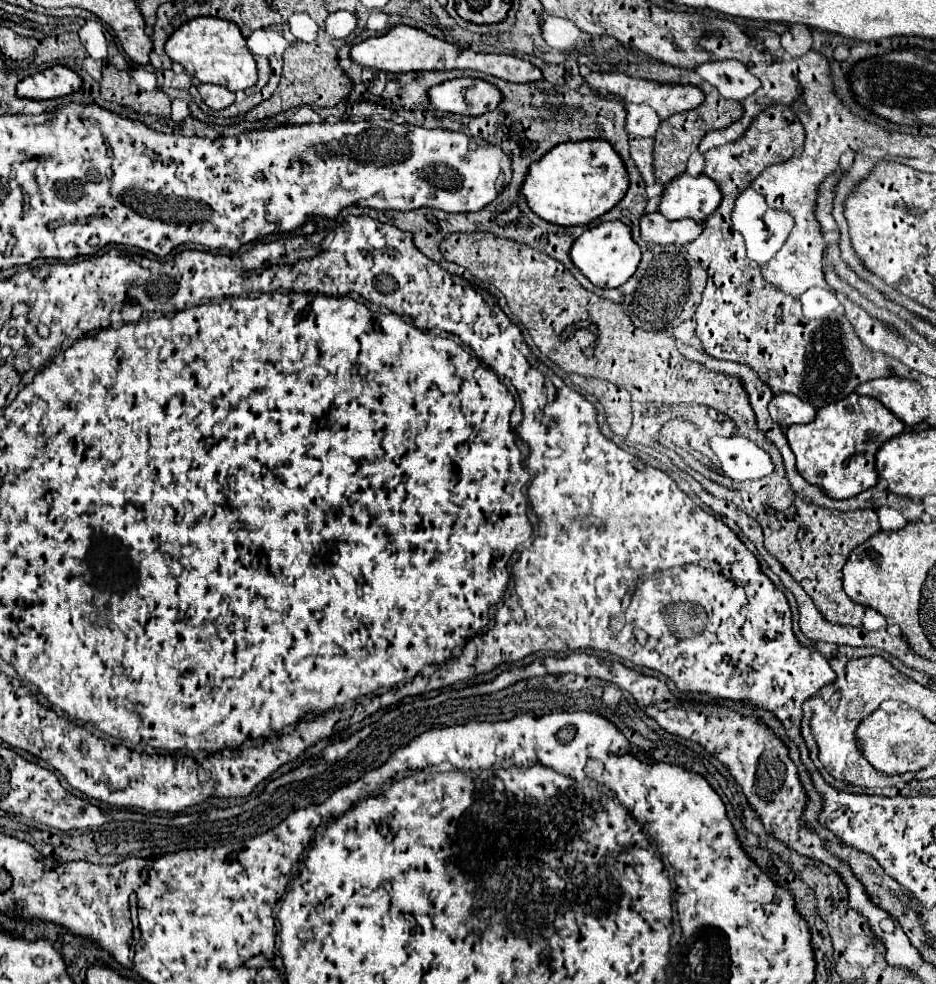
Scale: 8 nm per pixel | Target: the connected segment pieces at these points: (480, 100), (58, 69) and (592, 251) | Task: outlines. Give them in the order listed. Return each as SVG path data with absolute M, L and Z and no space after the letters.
M453 78L433 86L429 90L429 100L443 112L479 116L495 110L501 104L503 94L495 84L481 78Z
M53 66L43 72L37 72L33 76L27 76L17 84L17 96L31 98L31 100L49 100L49 98L61 98L71 92L77 92L81 88L83 80L77 72L73 72L67 66Z
M619 220L615 222L601 222L595 228L585 230L571 248L573 264L595 284L595 286L607 286L617 288L623 282L627 282L633 272L637 270L637 264L641 260L641 250L635 244L631 236L631 228Z

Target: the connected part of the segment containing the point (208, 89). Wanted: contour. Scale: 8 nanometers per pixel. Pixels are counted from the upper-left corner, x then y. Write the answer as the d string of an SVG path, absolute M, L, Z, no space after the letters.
M201 84L199 94L201 94L203 102L213 110L227 108L235 102L235 94L231 90L225 90L223 86L215 86L215 84Z

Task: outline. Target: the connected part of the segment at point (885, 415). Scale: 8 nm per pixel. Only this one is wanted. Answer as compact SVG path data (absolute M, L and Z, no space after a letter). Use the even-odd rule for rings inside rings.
M851 394L839 402L831 402L817 410L817 416L809 424L793 424L787 430L787 440L791 450L797 456L797 470L803 474L803 478L811 484L819 484L827 496L831 498L851 498L871 486L877 484L877 470L875 470L875 452L883 442L889 438L901 434L905 430L905 424L901 424L895 414L889 408L883 408L883 404L871 396L859 396ZM877 434L877 444L869 442L869 436Z

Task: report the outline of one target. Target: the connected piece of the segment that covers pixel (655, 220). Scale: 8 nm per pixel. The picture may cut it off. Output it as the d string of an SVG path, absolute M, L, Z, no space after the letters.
M659 212L645 214L641 220L641 236L651 244L687 244L703 232L703 224L691 218L667 220Z

